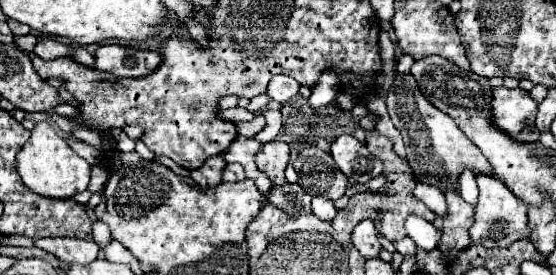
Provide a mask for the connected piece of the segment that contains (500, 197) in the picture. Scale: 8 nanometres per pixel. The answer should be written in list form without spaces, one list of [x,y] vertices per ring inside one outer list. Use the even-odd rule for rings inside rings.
[[[478,175],[476,181],[478,181],[480,197],[474,207],[474,225],[470,227],[470,239],[486,247],[504,247],[516,239],[526,239],[530,233],[530,229],[526,229],[528,207],[518,197],[514,197],[514,193],[496,177]]]

